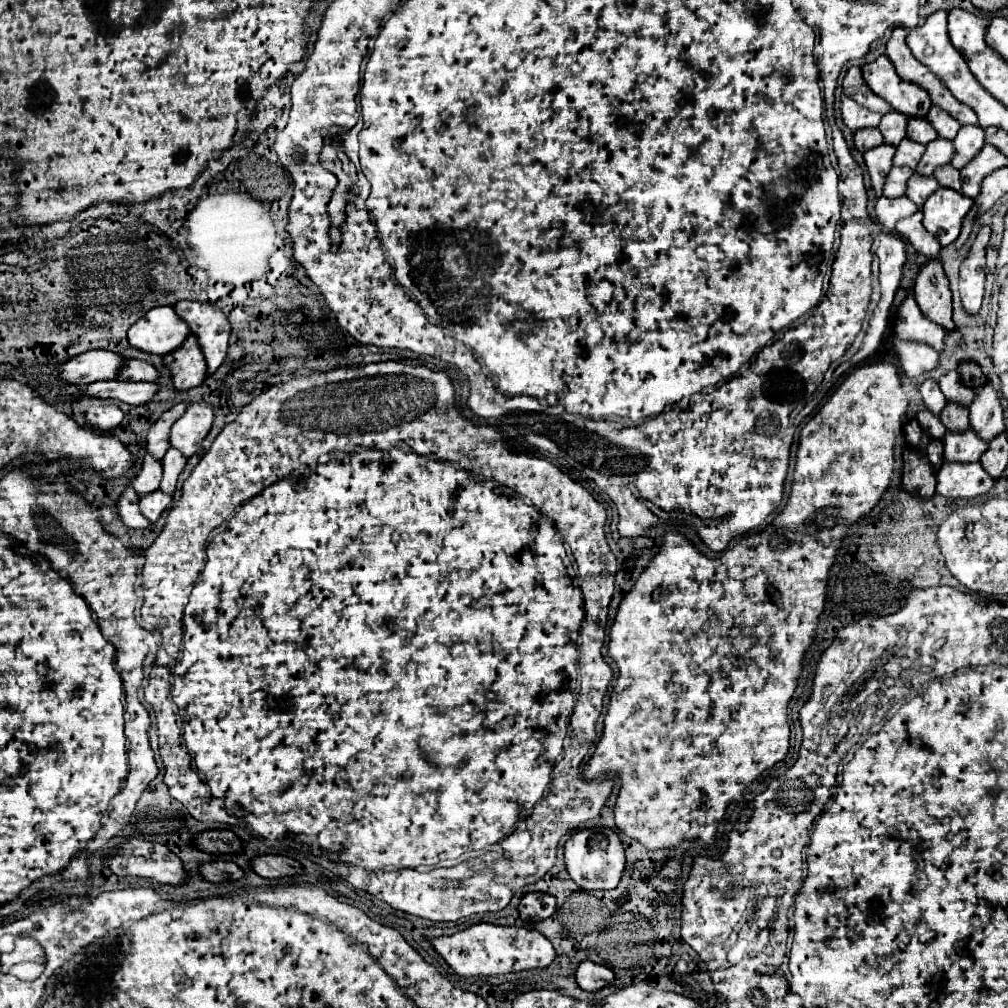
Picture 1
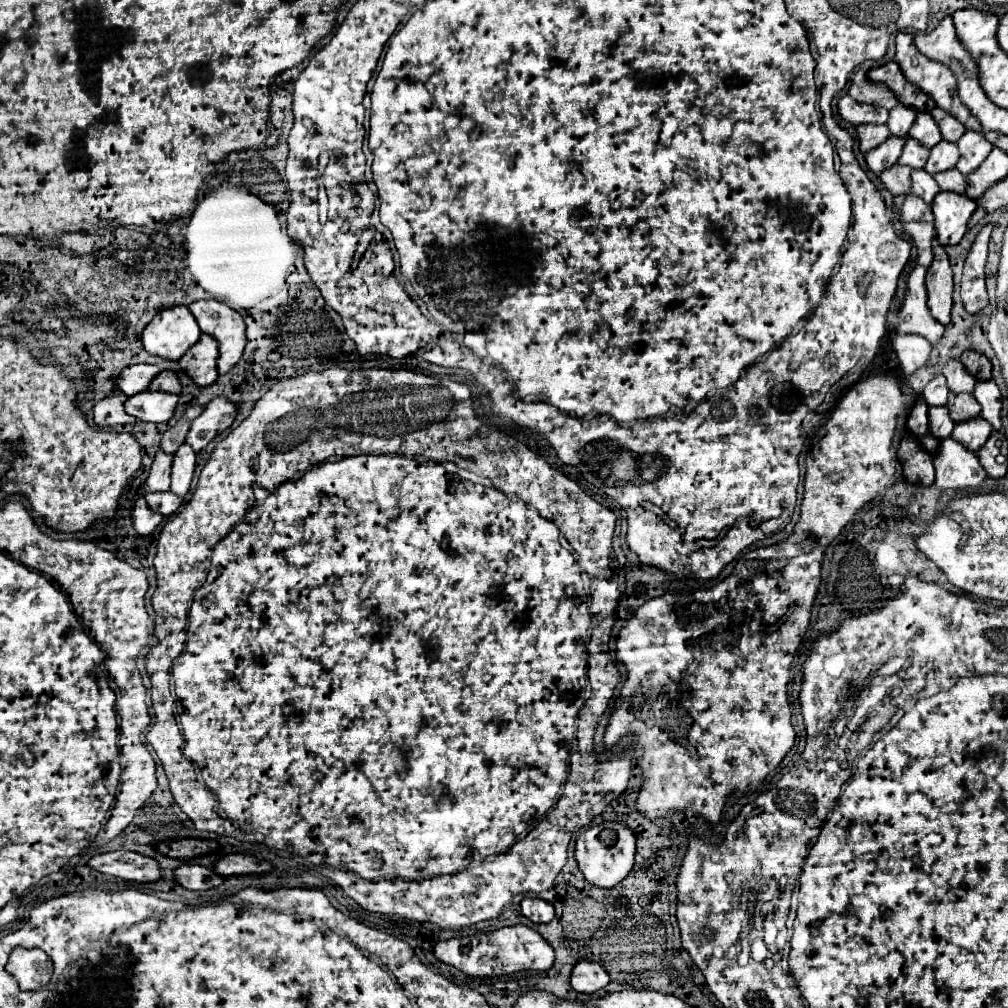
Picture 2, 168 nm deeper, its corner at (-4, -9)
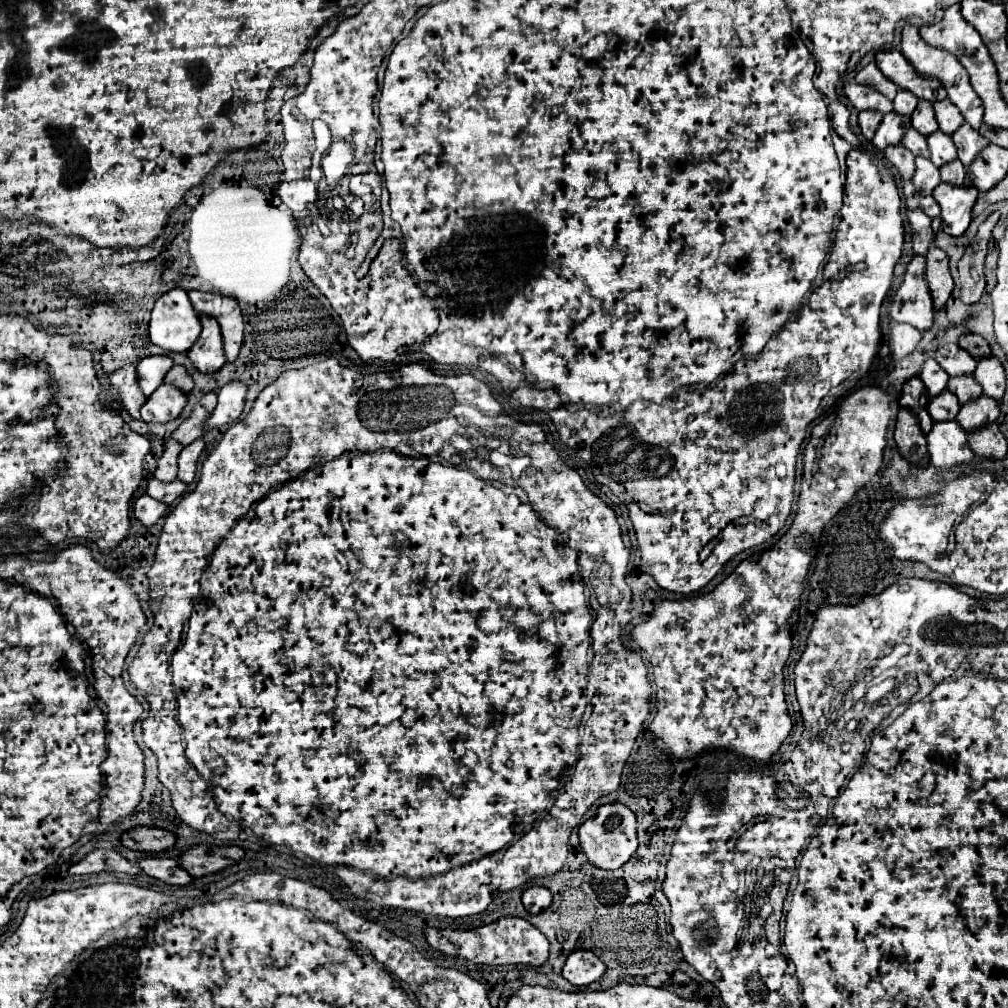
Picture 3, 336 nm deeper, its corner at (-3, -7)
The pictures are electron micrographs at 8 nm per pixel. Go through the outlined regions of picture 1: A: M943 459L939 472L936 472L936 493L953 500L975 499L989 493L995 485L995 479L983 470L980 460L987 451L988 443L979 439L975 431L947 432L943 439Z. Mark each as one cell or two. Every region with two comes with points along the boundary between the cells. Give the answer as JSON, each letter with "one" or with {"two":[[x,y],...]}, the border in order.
{"A":{"two":[[944,462],[962,462],[979,462]]}}

